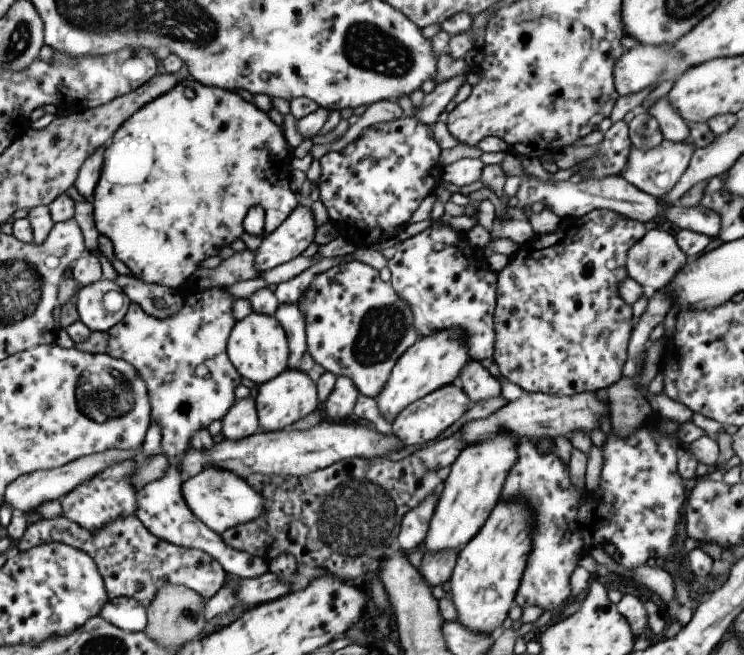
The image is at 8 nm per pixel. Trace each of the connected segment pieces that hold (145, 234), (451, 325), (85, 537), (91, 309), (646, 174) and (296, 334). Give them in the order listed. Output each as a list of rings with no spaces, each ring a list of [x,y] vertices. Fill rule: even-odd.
[[[188,78],[180,81],[172,90],[158,96],[146,106],[142,106],[131,118],[122,124],[121,128],[106,145],[103,154],[102,171],[100,179],[94,188],[92,194],[92,205],[94,208],[94,226],[98,230],[99,235],[106,236],[114,246],[114,256],[123,262],[129,269],[131,274],[144,283],[154,283],[177,290],[183,283],[192,278],[194,272],[197,272],[200,264],[206,258],[212,258],[220,254],[220,250],[224,247],[231,246],[236,240],[242,240],[246,244],[250,252],[255,253],[262,244],[262,238],[266,238],[268,234],[272,234],[282,222],[299,206],[298,196],[290,189],[293,168],[290,167],[292,162],[292,150],[285,140],[285,134],[282,128],[278,128],[278,124],[272,122],[269,116],[264,113],[254,103],[244,100],[240,94],[222,90],[218,86],[204,86],[200,82],[195,82]],[[252,206],[262,206],[266,210],[266,226],[264,226],[264,236],[252,236],[248,232],[244,232],[242,228],[242,220],[246,218],[248,210]]]
[[[442,219],[431,221],[424,232],[398,244],[394,258],[388,260],[387,267],[392,273],[390,284],[396,295],[410,306],[413,328],[419,338],[442,330],[459,329],[469,356],[480,365],[482,360],[492,359],[494,355],[496,334],[493,315],[497,306],[497,274],[490,269],[483,250],[470,244],[464,230],[454,230]]]
[[[61,515],[52,520],[38,520],[30,523],[24,536],[15,546],[16,552],[28,552],[40,544],[58,542],[88,554],[104,580],[109,600],[134,598],[144,608],[154,601],[158,590],[167,584],[186,586],[194,590],[203,600],[210,600],[225,585],[227,573],[222,566],[206,552],[194,548],[183,548],[166,543],[153,536],[134,515],[114,518],[98,530],[86,530]]]
[[[101,279],[80,288],[78,292],[77,312],[79,320],[90,330],[108,332],[110,328],[121,322],[126,315],[131,301],[124,296],[125,303],[116,313],[108,312],[103,306],[104,295],[111,291],[122,293],[122,288],[115,282]]]
[[[663,139],[662,143],[658,144],[656,148],[652,148],[652,150],[640,150],[640,148],[631,145],[626,168],[620,176],[641,192],[660,199],[672,191],[672,188],[676,186],[676,182],[680,180],[680,176],[686,172],[695,150],[690,140],[687,142],[670,142],[670,140]]]
[[[298,303],[279,304],[274,317],[285,331],[289,347],[288,369],[298,369],[304,354],[307,354],[304,316],[300,313]]]

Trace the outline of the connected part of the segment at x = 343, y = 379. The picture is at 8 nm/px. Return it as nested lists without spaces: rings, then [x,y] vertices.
[[[338,376],[334,390],[326,400],[326,408],[323,409],[323,413],[329,420],[334,418],[344,420],[351,416],[358,400],[358,394],[356,386],[346,376]]]

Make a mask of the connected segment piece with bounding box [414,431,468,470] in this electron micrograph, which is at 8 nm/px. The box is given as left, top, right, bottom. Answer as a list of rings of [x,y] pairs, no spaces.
[[[458,431],[444,440],[434,442],[431,446],[416,450],[414,454],[424,460],[426,466],[430,466],[430,470],[438,470],[438,468],[449,468],[466,445],[468,442],[462,440]]]

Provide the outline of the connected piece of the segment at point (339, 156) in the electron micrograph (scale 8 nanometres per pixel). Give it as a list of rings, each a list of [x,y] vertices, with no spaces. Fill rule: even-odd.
[[[410,117],[380,122],[366,128],[364,134],[346,148],[337,152],[330,150],[320,158],[318,163],[322,172],[318,178],[319,200],[328,212],[329,221],[346,239],[373,248],[382,240],[394,238],[406,228],[422,201],[438,188],[442,170],[441,149],[434,140],[432,129],[432,126]]]

